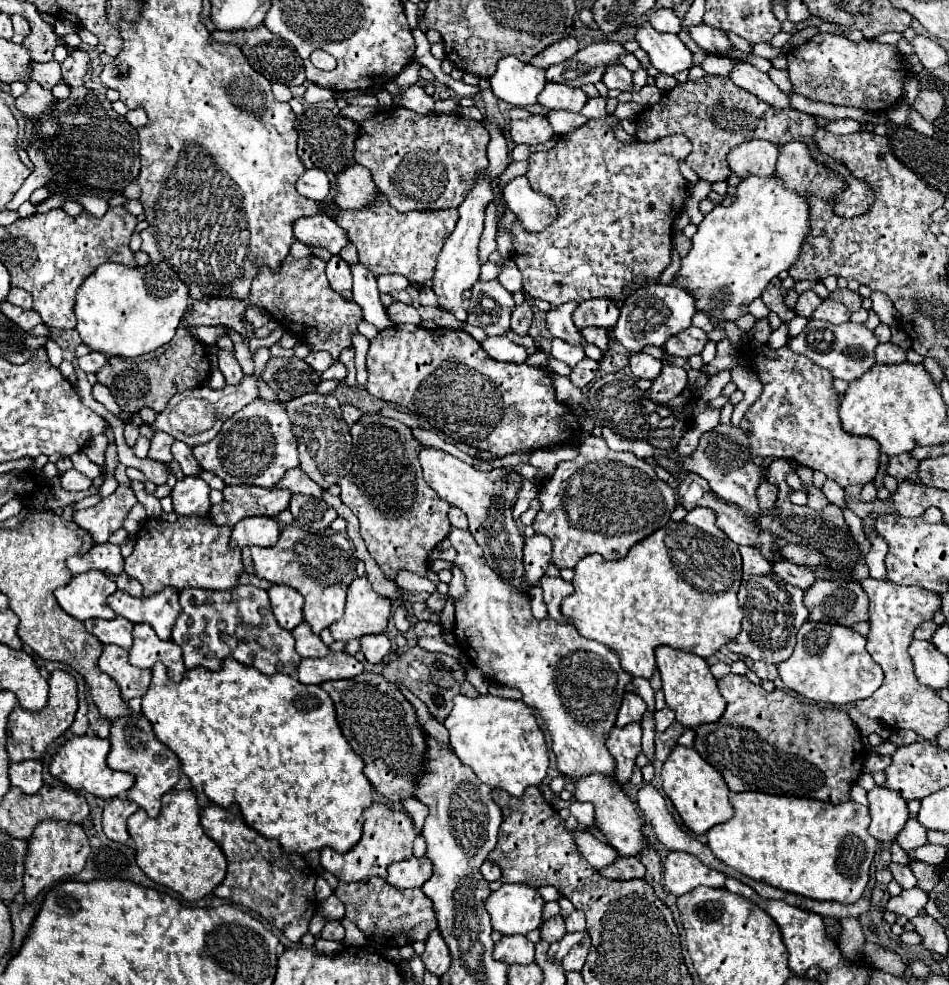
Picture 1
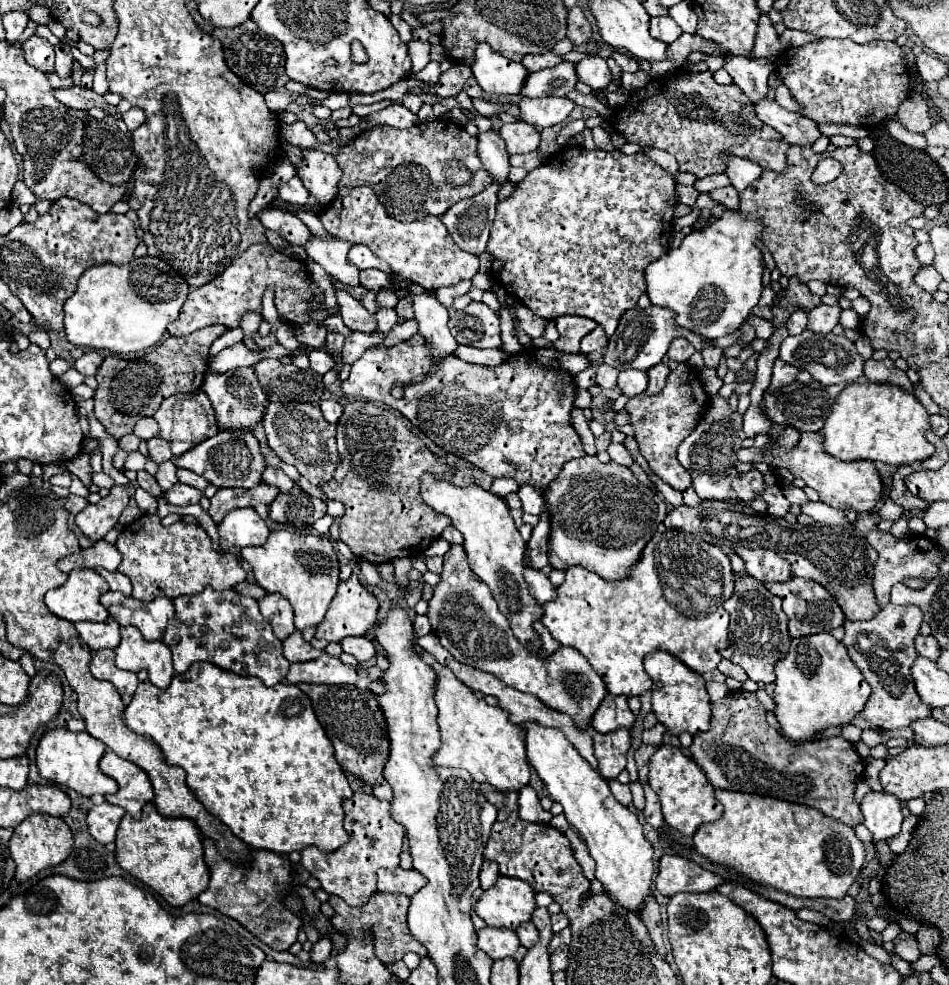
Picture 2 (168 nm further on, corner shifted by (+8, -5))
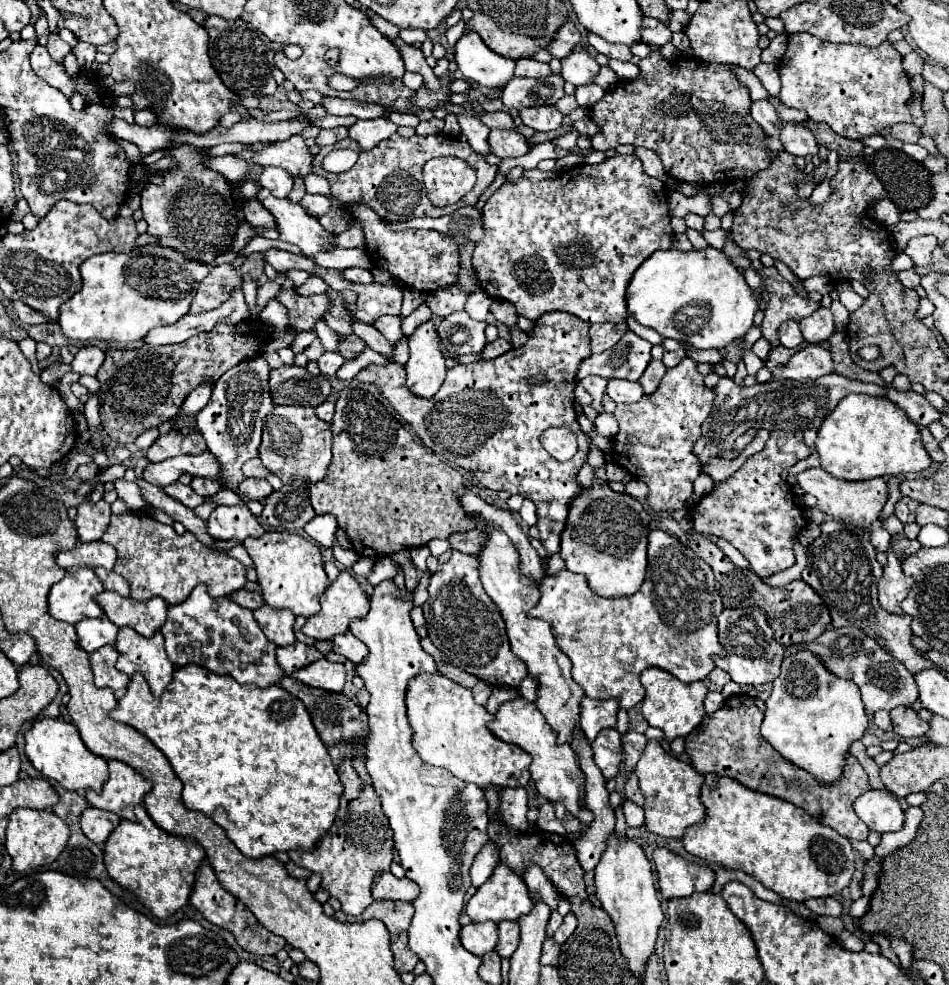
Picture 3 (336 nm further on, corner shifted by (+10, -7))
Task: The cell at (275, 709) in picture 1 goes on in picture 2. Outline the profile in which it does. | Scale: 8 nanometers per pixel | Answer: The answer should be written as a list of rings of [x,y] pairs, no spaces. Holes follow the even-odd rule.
[[[198,662],[188,672],[174,674],[172,684],[160,690],[148,680],[148,672],[140,670],[138,690],[122,712],[122,720],[132,732],[150,736],[162,748],[166,762],[186,772],[186,784],[196,800],[250,848],[288,854],[316,846],[320,852],[334,852],[348,842],[342,826],[342,798],[352,796],[352,788],[316,720],[310,698],[294,684],[268,688],[254,676],[238,676],[210,662]]]

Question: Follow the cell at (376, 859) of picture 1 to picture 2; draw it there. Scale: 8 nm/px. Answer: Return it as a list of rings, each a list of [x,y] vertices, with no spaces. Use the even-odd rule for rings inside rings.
[[[354,790],[352,798],[342,800],[344,808],[344,828],[350,836],[346,846],[322,854],[314,846],[304,848],[300,854],[300,864],[320,882],[322,890],[332,896],[340,896],[348,906],[358,908],[366,904],[370,896],[376,892],[376,870],[378,868],[396,868],[400,862],[402,842],[404,842],[404,828],[394,822],[390,816],[390,802],[378,800],[364,790]]]

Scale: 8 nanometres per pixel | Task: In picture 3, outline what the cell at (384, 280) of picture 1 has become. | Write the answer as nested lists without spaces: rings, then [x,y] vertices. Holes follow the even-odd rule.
[[[348,268],[342,274],[346,280],[358,282],[358,284],[372,284],[374,282],[374,276],[370,274],[370,270],[364,270],[364,268]]]

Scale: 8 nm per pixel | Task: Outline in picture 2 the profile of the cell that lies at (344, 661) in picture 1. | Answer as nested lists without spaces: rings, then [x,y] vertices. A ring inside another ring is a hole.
[[[322,654],[316,660],[290,664],[288,682],[308,682],[308,684],[354,684],[356,682],[356,668],[342,664],[338,658]]]

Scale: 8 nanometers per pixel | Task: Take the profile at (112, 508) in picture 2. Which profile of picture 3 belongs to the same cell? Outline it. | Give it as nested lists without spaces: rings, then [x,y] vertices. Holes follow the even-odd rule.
[[[86,500],[78,506],[78,516],[76,516],[76,530],[78,538],[82,542],[92,542],[100,540],[102,534],[106,532],[110,524],[110,504],[106,500],[92,502]]]

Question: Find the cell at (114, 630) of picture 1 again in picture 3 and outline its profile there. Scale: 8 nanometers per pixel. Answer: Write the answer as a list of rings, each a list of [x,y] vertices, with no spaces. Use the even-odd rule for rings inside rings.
[[[106,616],[96,620],[82,620],[76,624],[76,630],[78,630],[78,644],[88,654],[106,644],[114,644],[118,632],[118,628]]]

